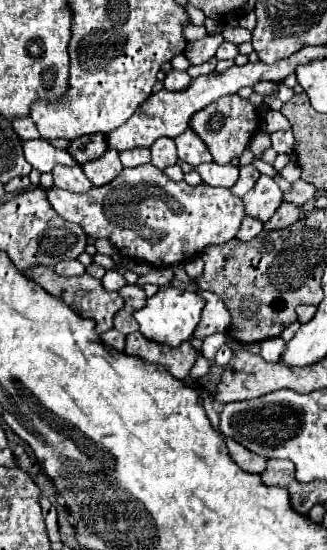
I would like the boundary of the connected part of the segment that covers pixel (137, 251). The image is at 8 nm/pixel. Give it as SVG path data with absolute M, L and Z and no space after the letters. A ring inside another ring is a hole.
M153 164L123 168L119 172L119 178L111 180L107 186L91 188L87 194L65 192L65 190L59 190L53 186L47 192L47 198L53 206L53 210L61 218L79 224L87 236L107 238L119 248L121 256L131 256L131 258L139 256L139 258L149 260L155 266L169 266L169 264L187 262L189 258L193 258L195 254L199 254L207 246L229 242L231 238L235 238L235 234L239 232L239 226L245 218L243 198L235 196L229 188L215 188L215 186L209 186L205 182L201 182L197 186L189 186L185 180L173 182ZM143 232L151 232L149 234L151 238L145 238Z

